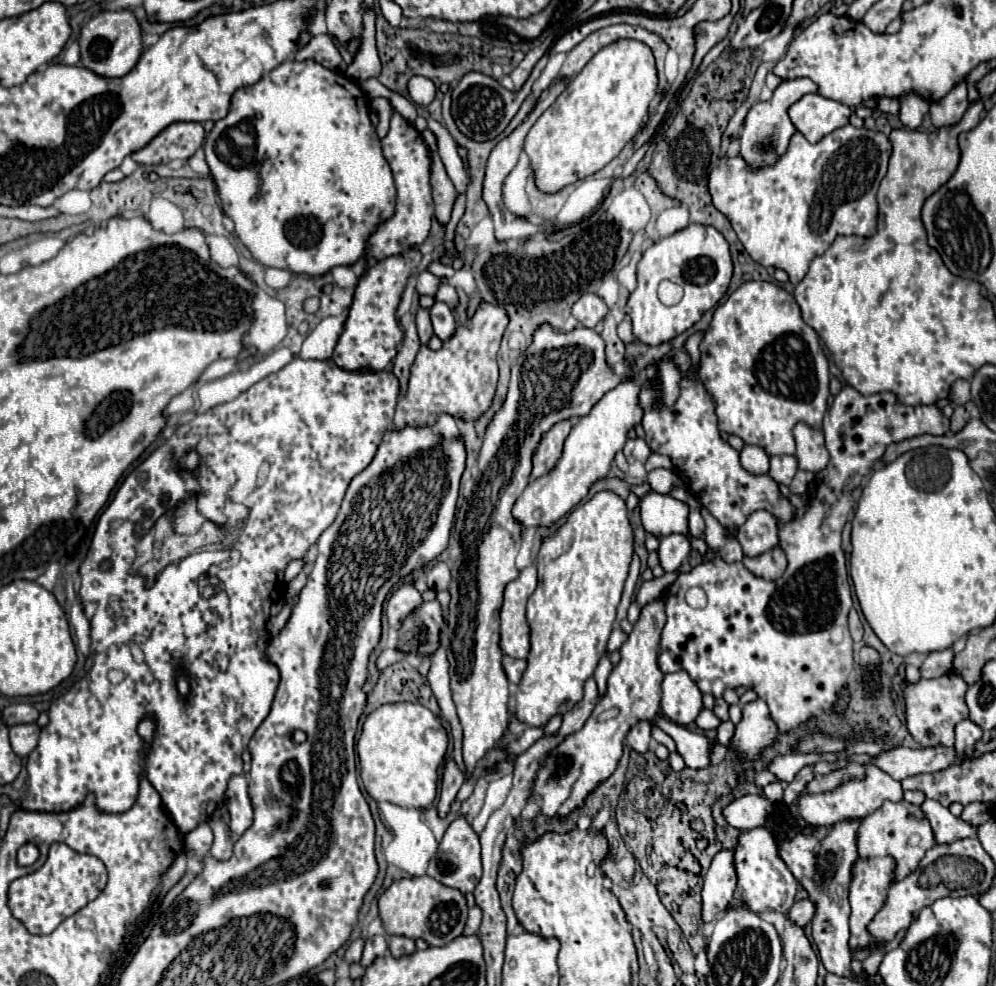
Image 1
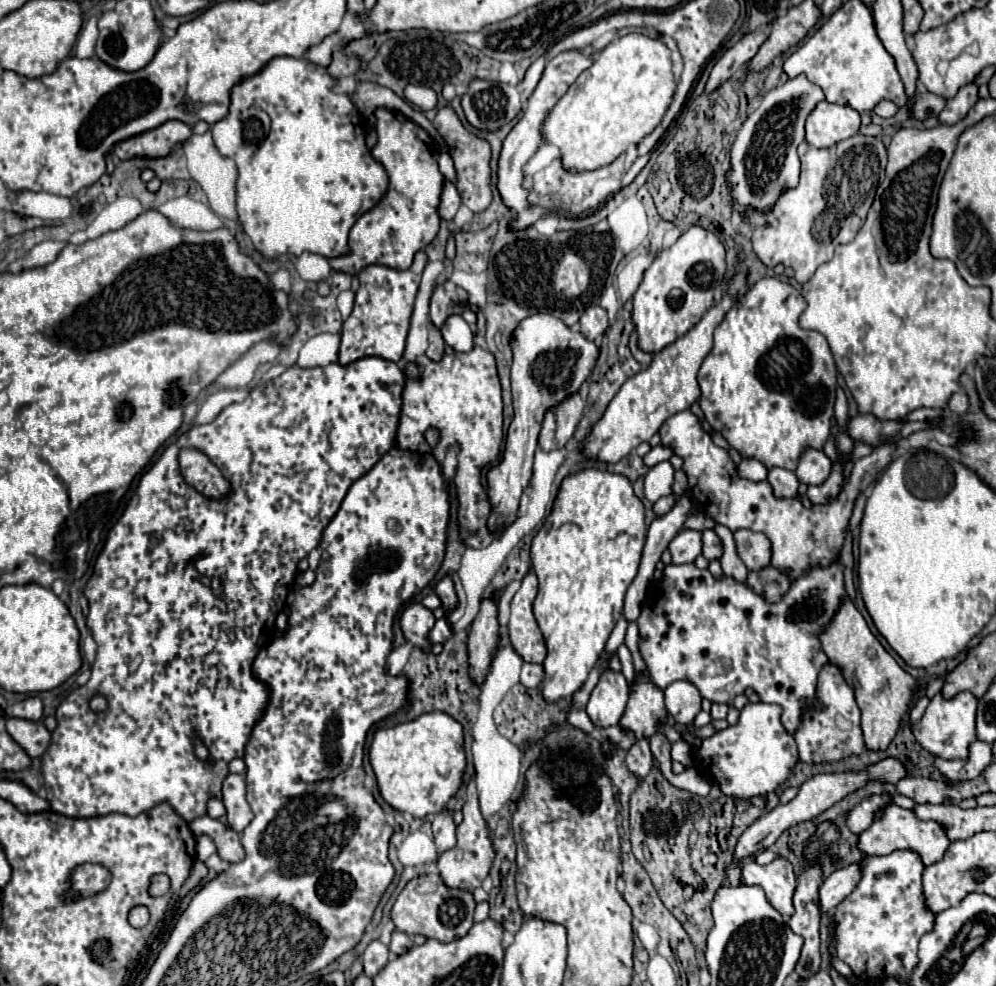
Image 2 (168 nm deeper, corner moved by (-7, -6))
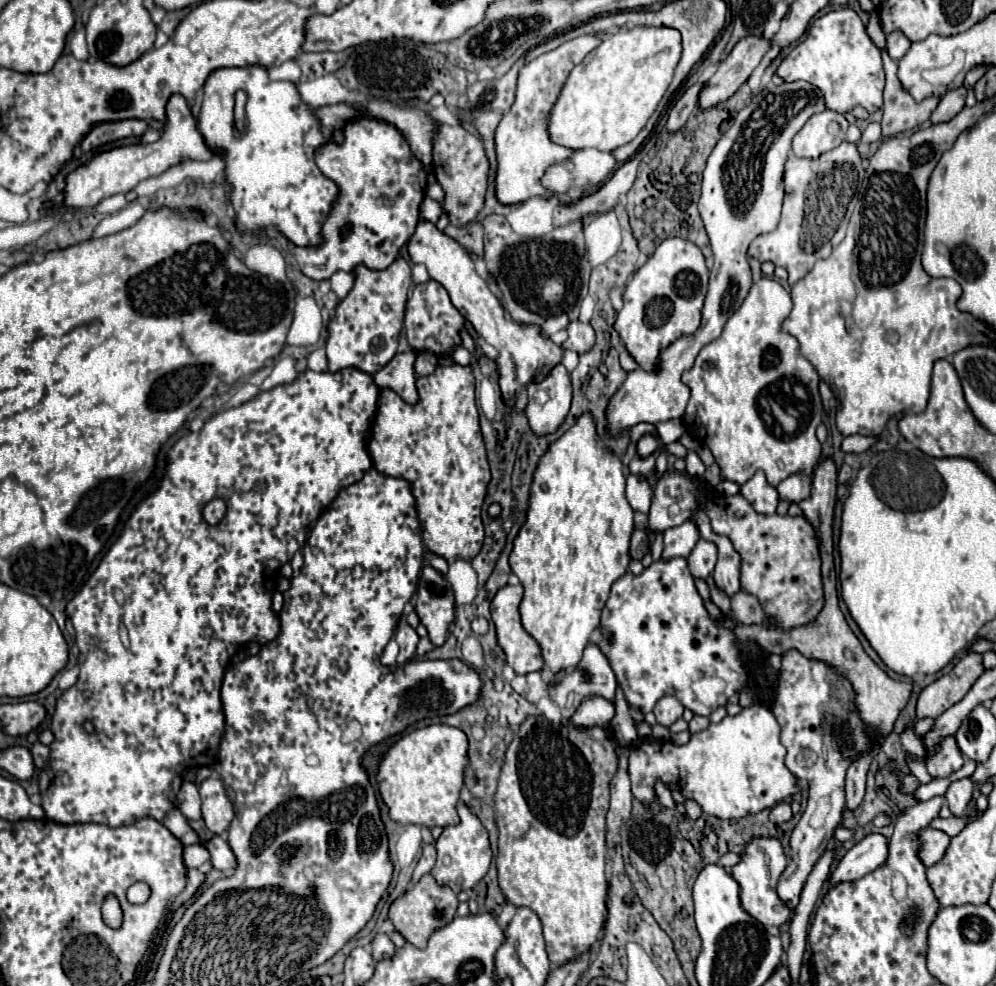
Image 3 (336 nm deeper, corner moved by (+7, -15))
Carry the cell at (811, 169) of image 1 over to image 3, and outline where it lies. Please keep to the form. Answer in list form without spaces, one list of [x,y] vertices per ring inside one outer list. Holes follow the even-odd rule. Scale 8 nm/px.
[[[842,143],[840,147],[820,155],[818,159],[798,159],[798,157],[790,155],[786,161],[786,173],[784,173],[786,195],[784,195],[784,205],[782,205],[782,219],[774,231],[758,235],[752,241],[752,245],[748,249],[750,257],[758,259],[760,263],[772,261],[774,265],[788,269],[790,285],[800,281],[814,267],[816,259],[826,259],[832,253],[832,249],[844,239],[846,225],[848,225],[848,203],[850,203],[850,199],[856,191],[856,183],[858,183],[858,179],[862,179],[862,175],[864,175],[864,167],[862,167],[862,159],[860,159],[854,143]]]

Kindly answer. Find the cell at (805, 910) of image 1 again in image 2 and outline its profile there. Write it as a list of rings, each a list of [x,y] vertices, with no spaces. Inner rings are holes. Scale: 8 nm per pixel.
[[[848,864],[834,870],[820,886],[818,906],[822,914],[832,912],[834,906],[838,906],[838,902],[842,902],[854,890],[858,880],[860,880],[860,870],[856,864]]]

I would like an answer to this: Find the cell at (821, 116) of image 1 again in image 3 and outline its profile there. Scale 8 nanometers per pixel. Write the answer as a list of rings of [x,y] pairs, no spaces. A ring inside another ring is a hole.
[[[822,111],[808,119],[808,123],[794,135],[792,151],[796,157],[816,159],[822,153],[838,147],[846,137],[848,121],[836,111]]]

